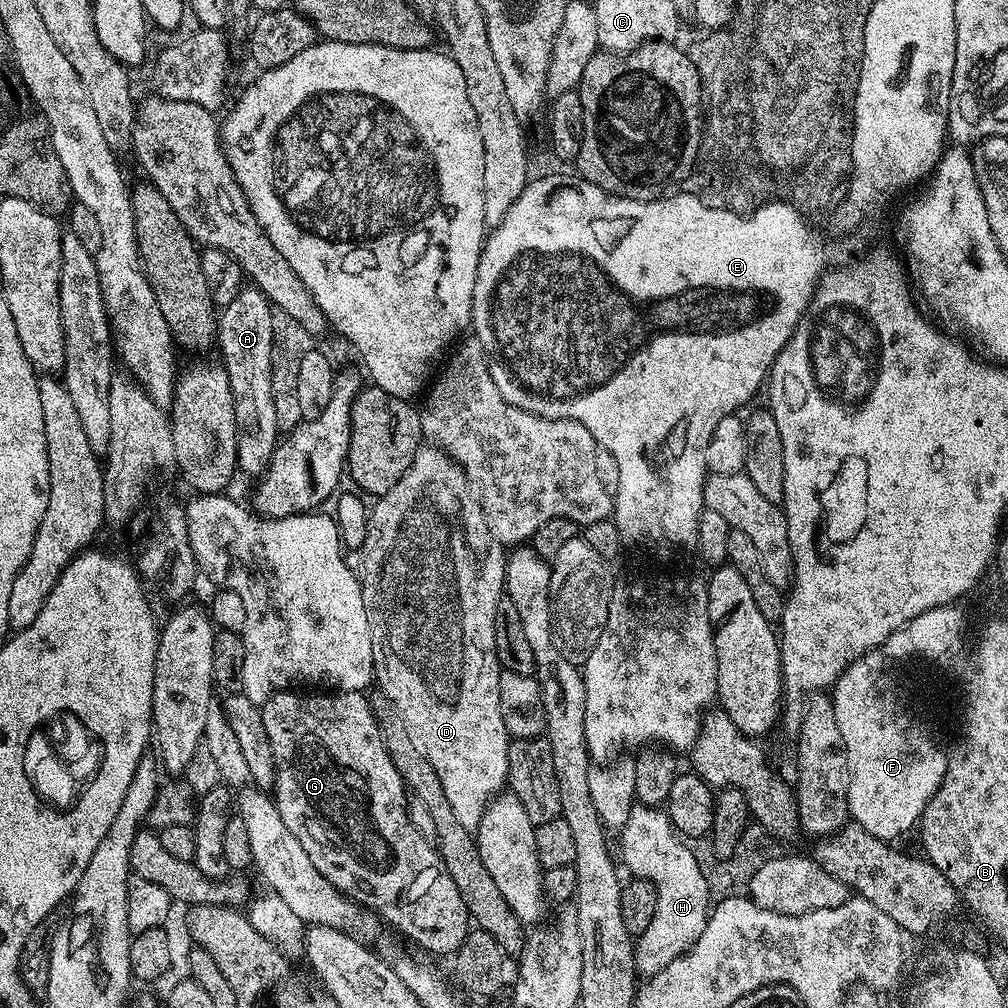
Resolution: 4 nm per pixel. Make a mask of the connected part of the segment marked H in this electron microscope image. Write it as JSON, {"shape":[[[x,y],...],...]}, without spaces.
{"shape":[[[633,807],[629,820],[619,829],[620,856],[633,877],[649,880],[656,887],[654,918],[635,941],[636,970],[647,978],[666,969],[674,959],[690,951],[706,926],[705,887],[692,857],[677,839],[668,821],[667,811],[659,807]]]}

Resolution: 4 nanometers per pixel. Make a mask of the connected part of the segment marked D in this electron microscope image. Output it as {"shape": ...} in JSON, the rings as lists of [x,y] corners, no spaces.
{"shape":[[[422,446],[410,462],[408,469],[390,486],[387,494],[379,497],[371,505],[368,513],[368,533],[362,549],[364,555],[364,573],[359,573],[362,602],[366,610],[366,622],[370,622],[370,638],[372,639],[372,670],[374,684],[379,691],[398,710],[402,722],[406,722],[406,730],[410,738],[414,738],[414,746],[426,754],[430,766],[438,774],[442,782],[442,790],[446,794],[446,802],[450,802],[450,810],[454,810],[454,818],[463,828],[475,830],[480,824],[482,814],[493,799],[505,791],[508,784],[508,745],[510,737],[506,730],[506,722],[502,722],[502,706],[498,698],[498,682],[502,671],[500,660],[496,657],[496,611],[505,595],[505,561],[506,548],[490,530],[484,517],[480,501],[468,484],[466,474],[452,457],[447,456],[441,448]]]}

